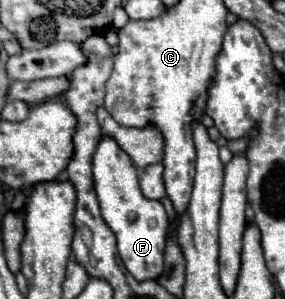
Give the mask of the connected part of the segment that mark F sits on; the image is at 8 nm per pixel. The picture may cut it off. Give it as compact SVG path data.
M107 134L101 136L93 156L93 178L95 178L95 192L101 206L101 216L117 238L119 258L123 260L125 268L135 280L159 278L159 274L163 272L163 250L169 230L165 208L161 202L149 200L141 194L137 170L131 158Z

